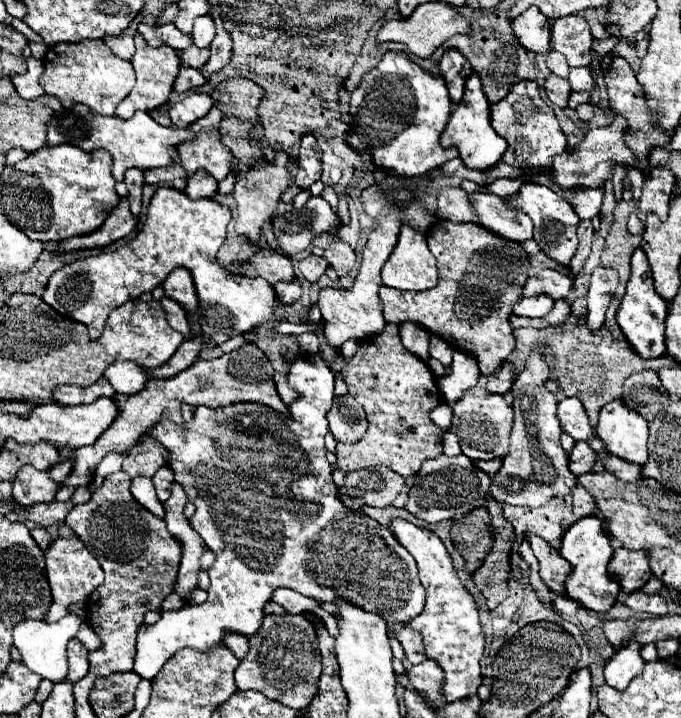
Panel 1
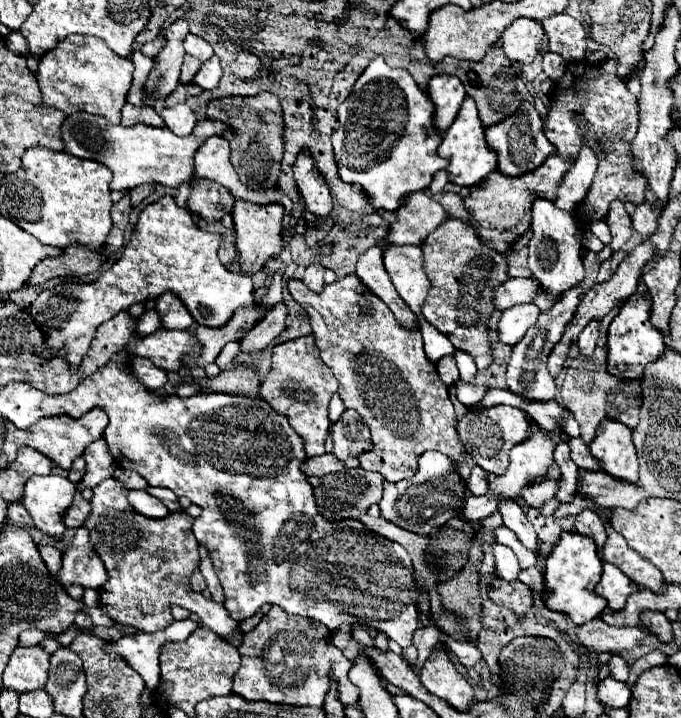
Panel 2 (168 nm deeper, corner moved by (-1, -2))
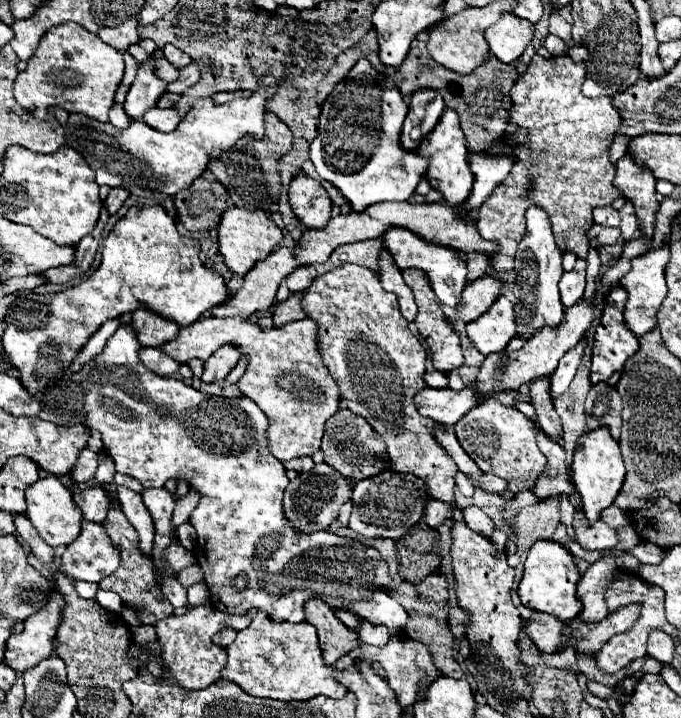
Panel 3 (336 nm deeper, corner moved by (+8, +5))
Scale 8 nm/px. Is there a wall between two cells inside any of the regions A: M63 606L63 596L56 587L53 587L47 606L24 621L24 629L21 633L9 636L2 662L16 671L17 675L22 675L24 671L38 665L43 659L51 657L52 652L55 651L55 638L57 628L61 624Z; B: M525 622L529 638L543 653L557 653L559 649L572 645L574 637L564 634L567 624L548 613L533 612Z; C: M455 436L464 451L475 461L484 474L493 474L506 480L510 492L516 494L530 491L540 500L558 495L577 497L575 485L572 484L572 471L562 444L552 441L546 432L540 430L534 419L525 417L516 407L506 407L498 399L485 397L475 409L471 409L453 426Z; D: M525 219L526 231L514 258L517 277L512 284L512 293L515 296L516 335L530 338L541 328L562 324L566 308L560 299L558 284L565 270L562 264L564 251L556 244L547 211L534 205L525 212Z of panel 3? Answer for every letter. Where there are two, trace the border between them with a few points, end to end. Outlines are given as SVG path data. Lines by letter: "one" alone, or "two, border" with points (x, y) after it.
A: one
B: one
C: two, border (539, 429), (536, 444), (546, 461), (530, 490)
D: one

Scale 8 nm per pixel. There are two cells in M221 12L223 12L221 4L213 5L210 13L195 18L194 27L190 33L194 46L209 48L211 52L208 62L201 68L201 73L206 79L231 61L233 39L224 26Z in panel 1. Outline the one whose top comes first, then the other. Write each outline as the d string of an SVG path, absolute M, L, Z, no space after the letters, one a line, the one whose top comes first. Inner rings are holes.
M215 4L210 9L210 16L214 18L216 24L216 35L209 47L211 57L201 68L201 73L206 79L209 79L214 72L220 71L231 61L233 39L231 39L231 34L227 32L224 26L221 12L223 12L221 4Z
M207 13L195 18L192 32L193 45L198 48L209 48L216 35L216 24L214 18Z

